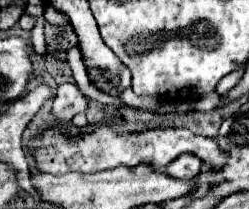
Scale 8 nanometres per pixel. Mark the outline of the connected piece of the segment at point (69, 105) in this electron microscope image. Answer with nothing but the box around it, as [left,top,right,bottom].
[54,85,88,123]

